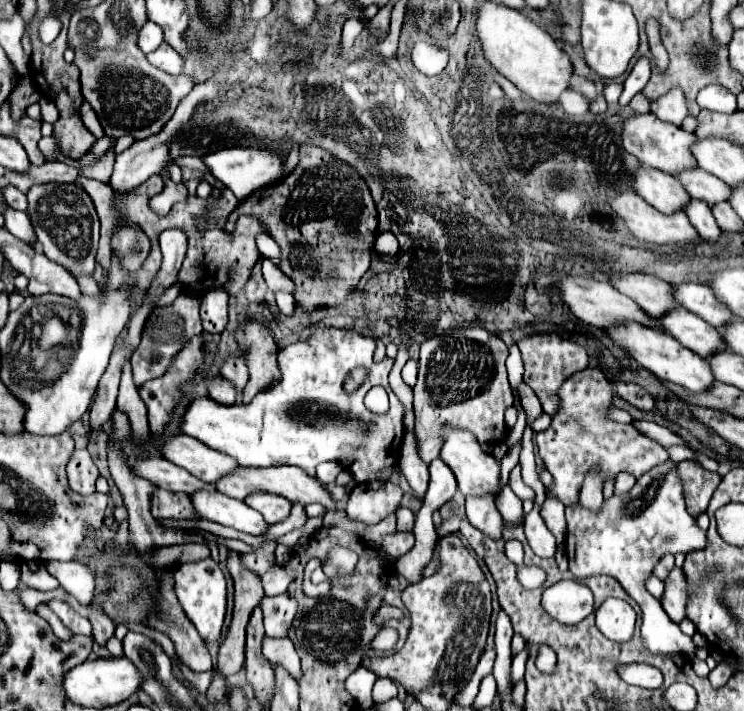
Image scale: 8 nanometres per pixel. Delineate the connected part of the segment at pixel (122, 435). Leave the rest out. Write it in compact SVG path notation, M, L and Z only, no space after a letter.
M115 411L115 413L113 413L113 421L115 421L115 435L117 435L119 439L127 439L129 433L131 433L127 415L121 413L121 411Z

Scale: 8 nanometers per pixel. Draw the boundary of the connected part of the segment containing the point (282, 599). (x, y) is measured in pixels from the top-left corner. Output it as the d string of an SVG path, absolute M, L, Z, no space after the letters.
M281 593L275 597L263 599L263 617L265 617L265 633L273 639L287 637L291 623L297 615L297 601L291 597L291 593Z

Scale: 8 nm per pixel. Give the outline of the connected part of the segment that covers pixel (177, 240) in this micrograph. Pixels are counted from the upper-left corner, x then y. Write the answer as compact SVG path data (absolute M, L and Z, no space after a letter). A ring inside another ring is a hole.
M167 229L159 235L159 247L163 253L163 265L147 293L149 299L159 297L167 287L171 287L175 283L175 275L185 257L185 251L187 251L187 237L183 237L183 231L179 231L179 229Z

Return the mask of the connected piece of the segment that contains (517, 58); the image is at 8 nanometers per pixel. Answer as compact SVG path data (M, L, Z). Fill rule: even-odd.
M483 1L477 11L477 35L485 59L529 97L541 103L555 103L561 91L569 87L569 57L543 29L529 21L521 11L493 1Z

